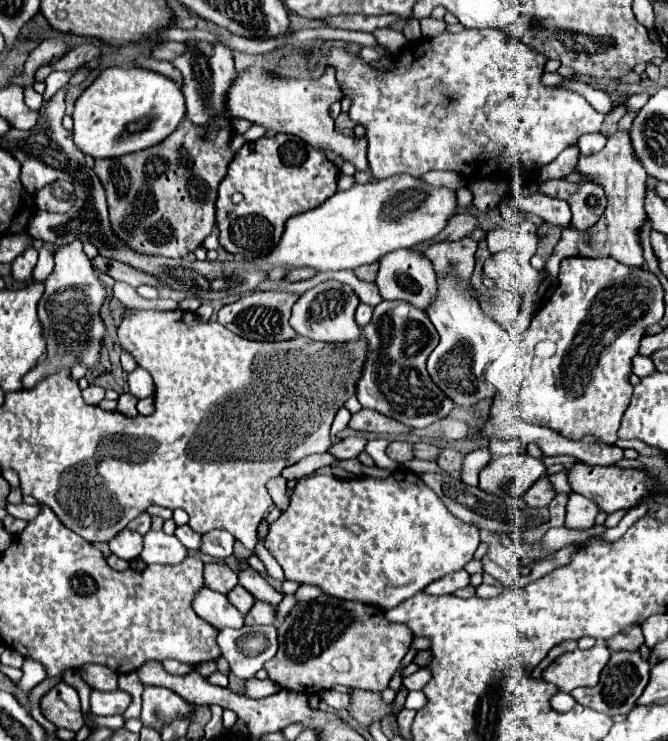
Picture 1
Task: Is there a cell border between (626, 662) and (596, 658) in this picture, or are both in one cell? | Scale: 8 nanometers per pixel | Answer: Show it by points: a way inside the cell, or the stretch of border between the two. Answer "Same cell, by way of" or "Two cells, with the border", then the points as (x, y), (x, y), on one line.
Two cells, with the border (570, 693), (577, 687), (594, 687), (599, 682), (601, 671), (607, 666), (612, 652)

